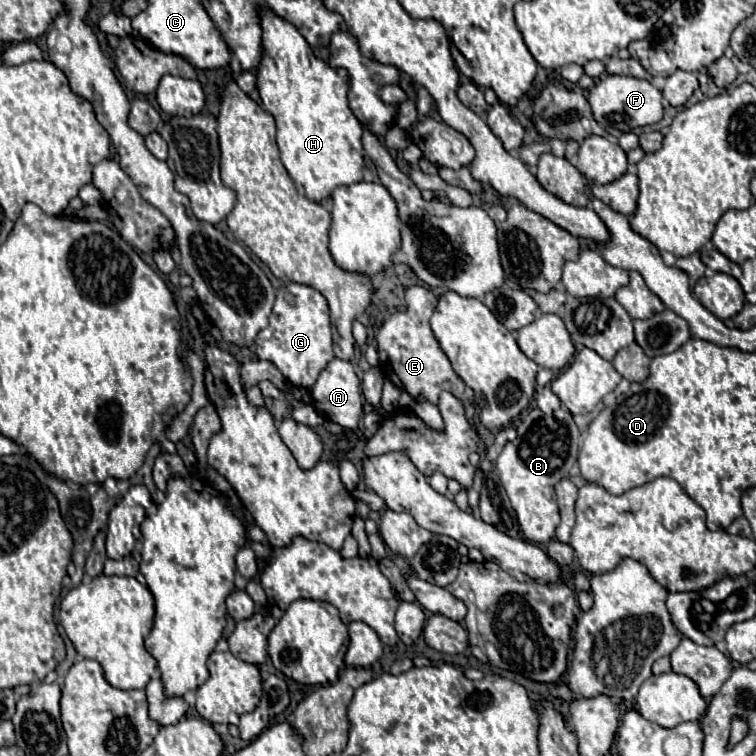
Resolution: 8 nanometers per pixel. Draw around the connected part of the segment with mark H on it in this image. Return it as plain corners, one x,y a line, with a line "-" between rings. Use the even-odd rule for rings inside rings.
261,9
263,59
257,71
257,89
263,109
277,121
277,145
281,161
297,191
321,203
339,185
363,179
363,125
349,109
349,77
345,69
333,69
317,59
305,37
285,19

